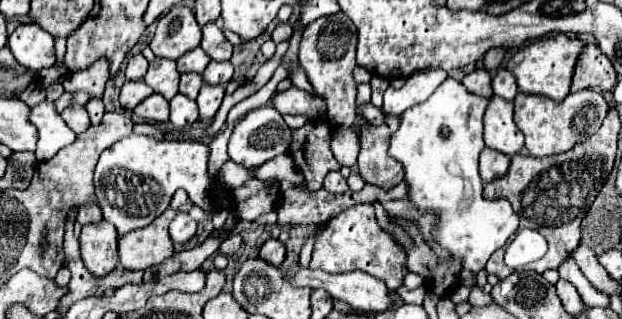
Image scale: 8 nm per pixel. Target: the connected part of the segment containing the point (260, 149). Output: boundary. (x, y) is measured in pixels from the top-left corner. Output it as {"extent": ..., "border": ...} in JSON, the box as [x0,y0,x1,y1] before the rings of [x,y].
{"extent":[229,107,291,167],"border":[[[259,107],[249,111],[243,119],[235,123],[235,129],[229,139],[229,157],[243,167],[261,167],[265,161],[285,153],[289,145],[291,145],[289,127],[285,125],[279,111],[275,111],[273,107]]]}

